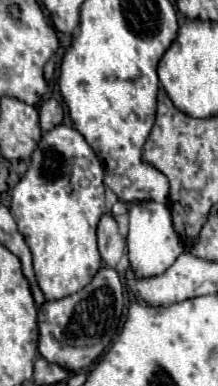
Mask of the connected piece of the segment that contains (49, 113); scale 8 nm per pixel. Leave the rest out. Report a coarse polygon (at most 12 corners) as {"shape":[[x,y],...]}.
{"shape":[[46,99],[40,107],[40,127],[50,131],[64,119],[62,105]]}

